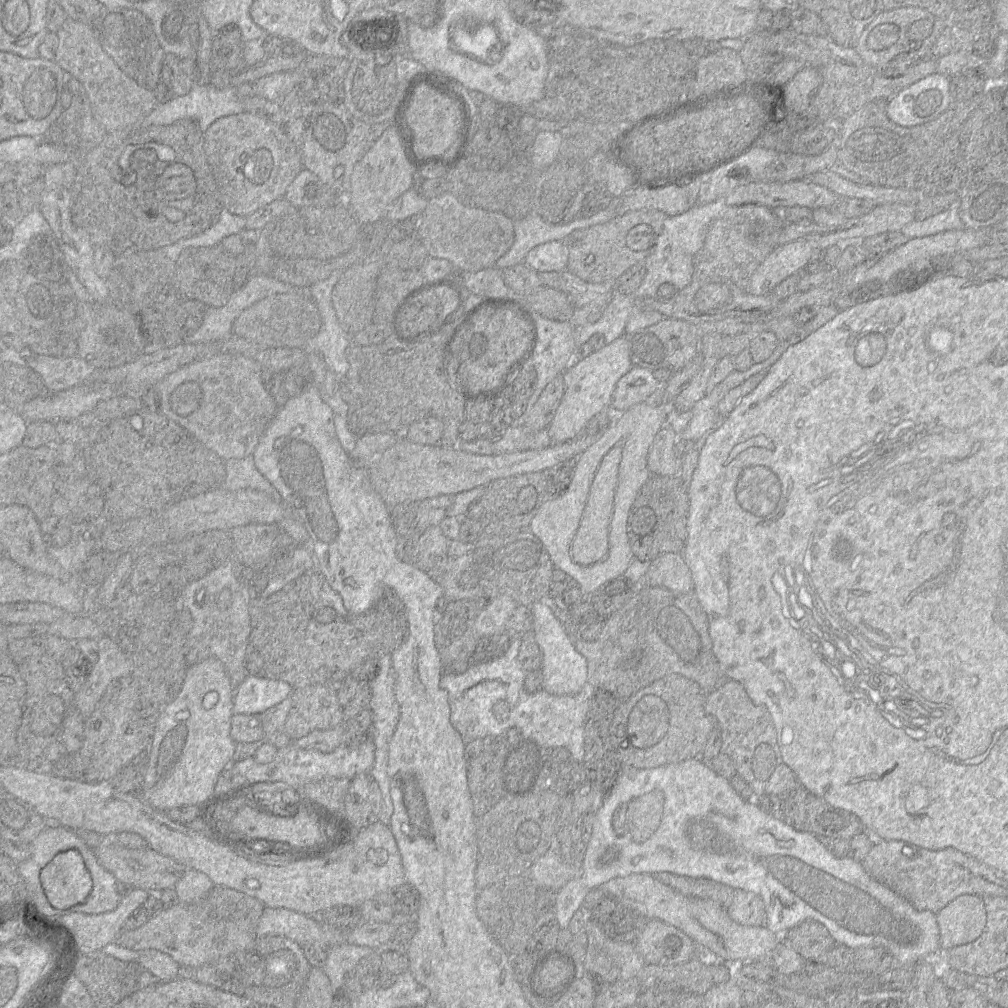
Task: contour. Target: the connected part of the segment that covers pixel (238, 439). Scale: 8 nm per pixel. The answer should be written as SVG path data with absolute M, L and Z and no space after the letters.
M218 354L181 367L158 383L160 413L179 424L223 460L253 455L266 427L279 409L265 388L262 372L263 368L256 359L240 354Z

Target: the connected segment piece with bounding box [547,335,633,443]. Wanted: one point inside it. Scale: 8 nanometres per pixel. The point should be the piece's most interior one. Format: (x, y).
(589, 383)

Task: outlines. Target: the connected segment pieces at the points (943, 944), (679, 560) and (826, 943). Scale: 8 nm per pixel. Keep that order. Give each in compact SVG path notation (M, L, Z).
M963 894L936 913L940 935L940 950L975 941L986 924L983 898Z
M666 553L653 560L645 574L645 586L662 587L675 594L693 591L693 580L682 553Z
M814 920L803 921L789 929L782 941L806 961L820 961L836 945L828 930Z

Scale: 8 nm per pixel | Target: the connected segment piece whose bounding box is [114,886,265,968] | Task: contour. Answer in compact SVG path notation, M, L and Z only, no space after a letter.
M214 886L203 900L194 904L178 903L169 909L163 909L157 915L149 917L141 927L123 930L114 942L131 950L158 950L172 957L180 967L198 968L251 947L257 940L256 928L264 909L260 901L242 892Z

